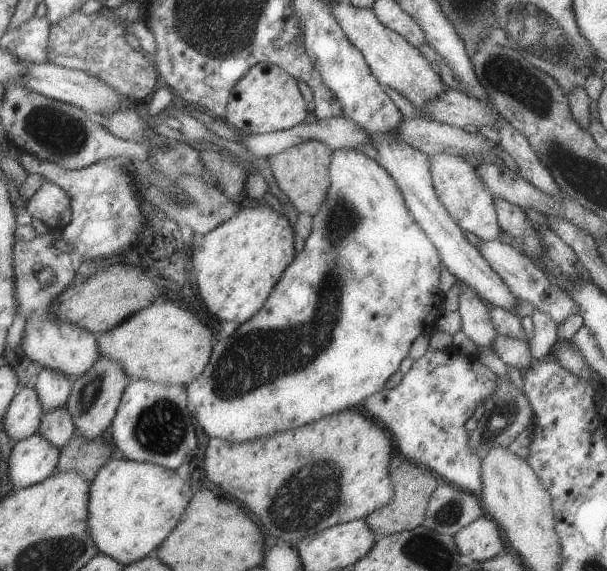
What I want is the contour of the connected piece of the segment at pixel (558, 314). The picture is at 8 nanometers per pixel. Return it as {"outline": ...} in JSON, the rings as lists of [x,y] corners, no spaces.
{"outline":[[[487,241],[487,243],[479,245],[479,253],[487,259],[489,267],[505,281],[507,289],[513,293],[513,297],[517,297],[517,301],[531,303],[535,307],[535,311],[549,315],[557,327],[563,323],[563,319],[567,315],[579,313],[575,301],[567,295],[567,291],[549,283],[549,275],[543,269],[539,269],[525,253],[521,253],[513,245],[505,245],[503,241]]]}

